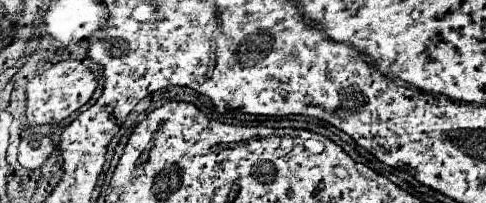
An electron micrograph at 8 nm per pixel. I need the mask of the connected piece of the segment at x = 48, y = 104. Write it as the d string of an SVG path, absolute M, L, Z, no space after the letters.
M86 56L83 60L63 60L37 73L27 83L27 121L31 127L61 123L73 111L83 107L97 87L97 67Z

